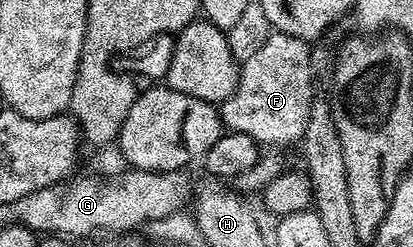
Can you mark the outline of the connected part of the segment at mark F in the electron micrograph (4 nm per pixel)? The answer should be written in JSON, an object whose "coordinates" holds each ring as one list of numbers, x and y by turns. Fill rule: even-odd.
{"coordinates":[[271,32,264,47,252,59,241,62,236,91,220,105,223,126,231,133,252,135,263,146,301,142,310,107,316,100,314,68,316,62,307,42]]}

